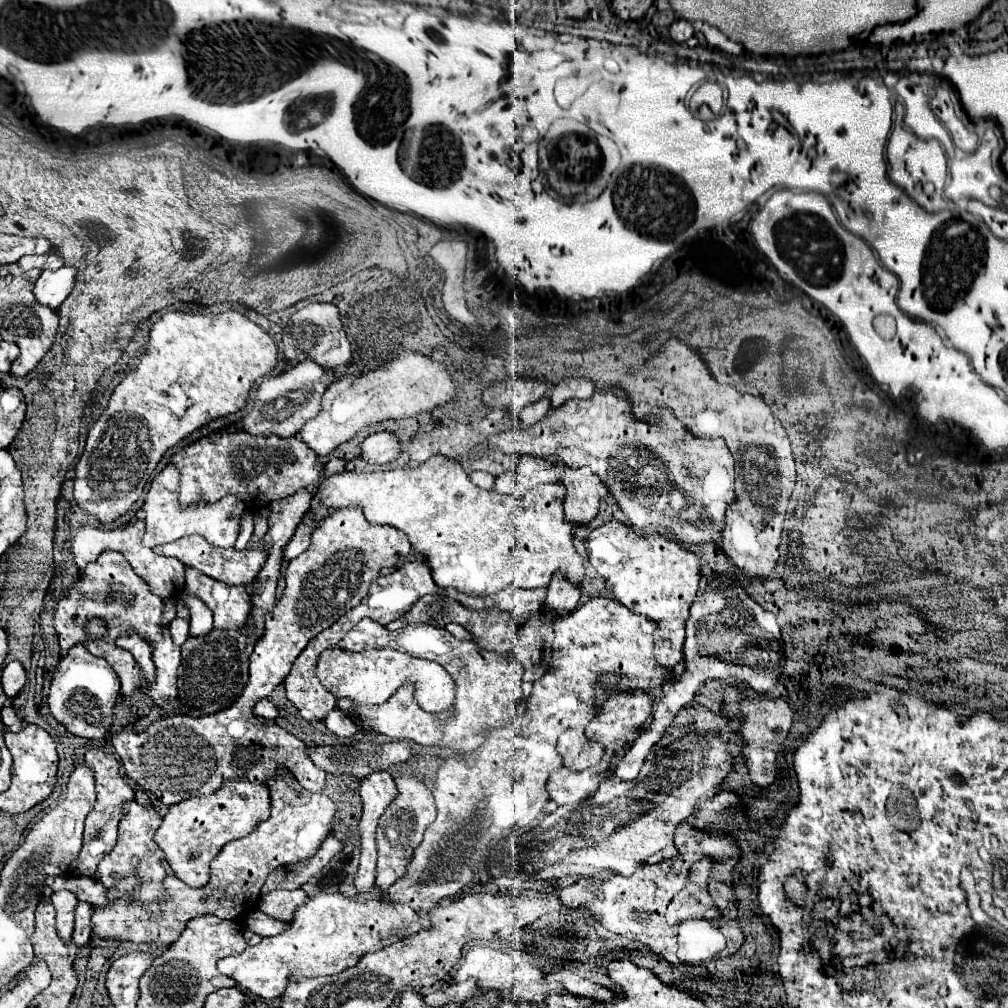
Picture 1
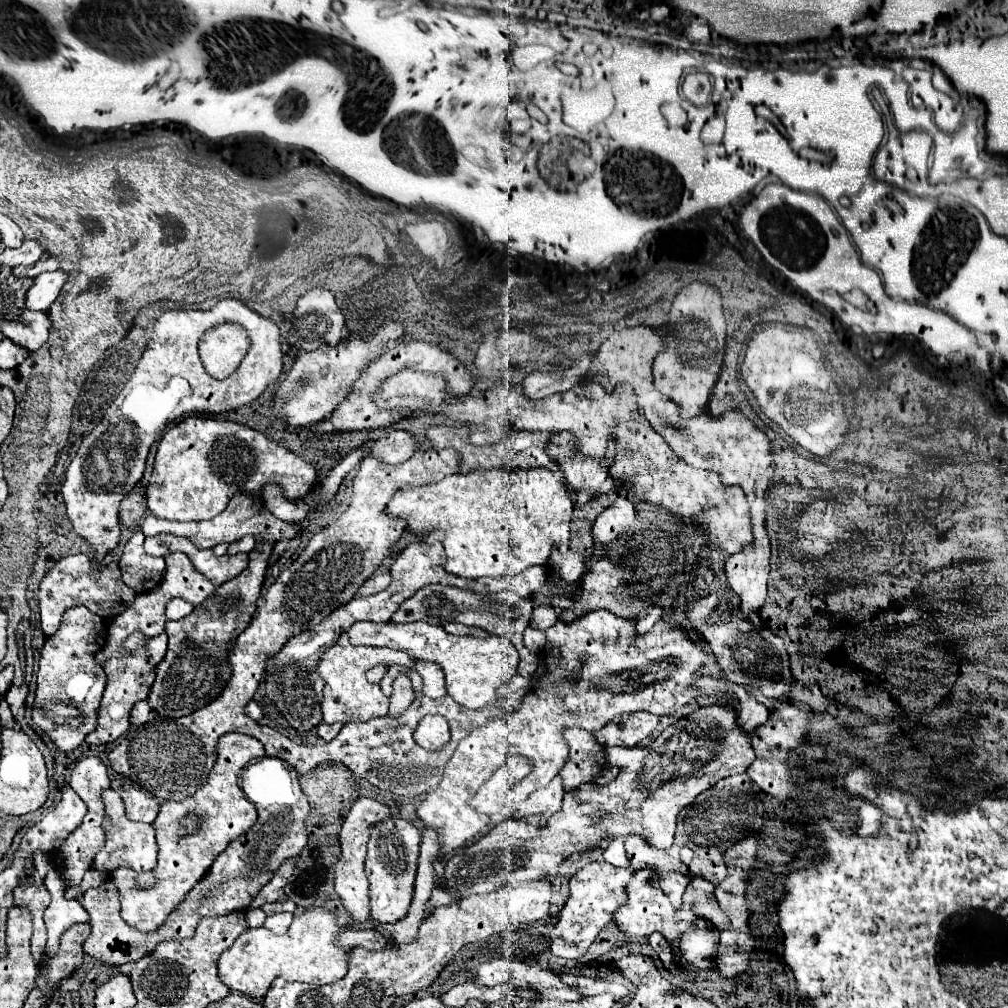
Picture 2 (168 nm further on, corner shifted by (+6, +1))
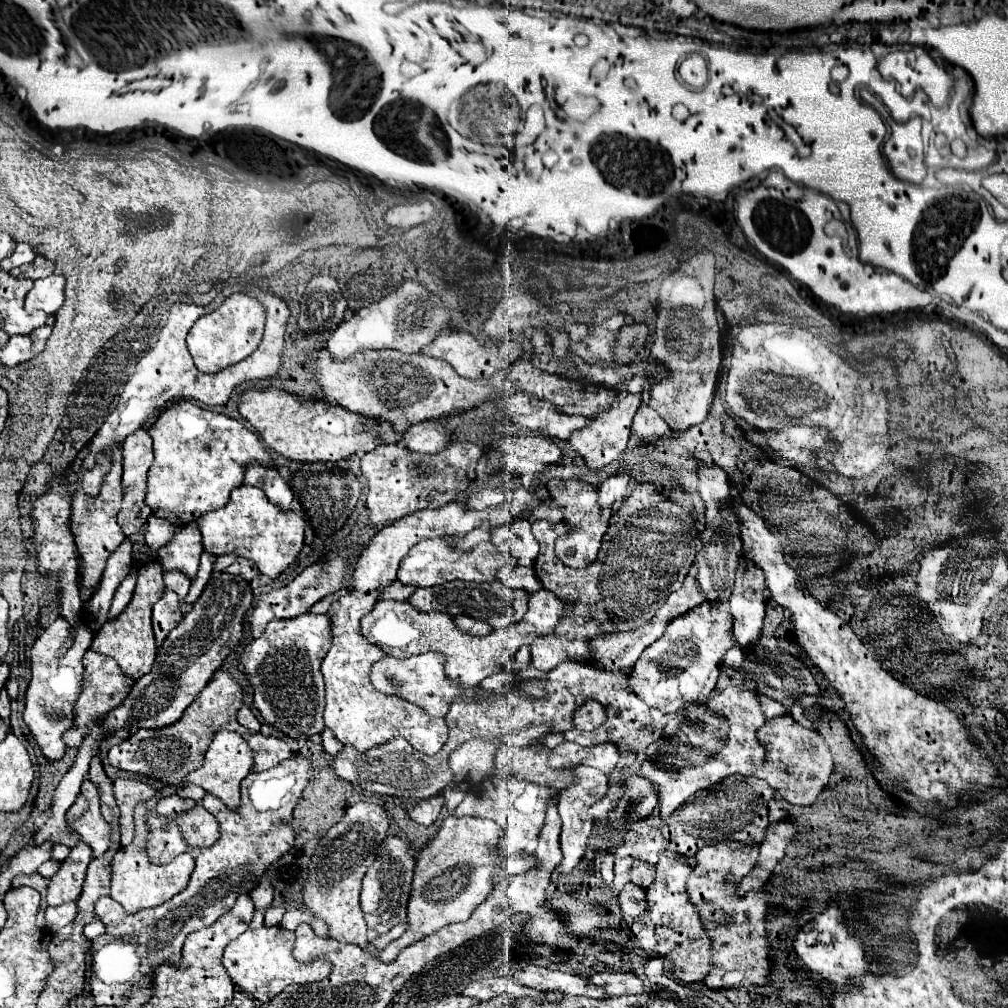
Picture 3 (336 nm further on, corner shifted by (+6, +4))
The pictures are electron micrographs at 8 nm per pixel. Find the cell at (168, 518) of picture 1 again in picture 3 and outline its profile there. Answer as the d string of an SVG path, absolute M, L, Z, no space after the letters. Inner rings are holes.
M237 487L225 507L209 511L209 515L203 515L197 519L197 523L203 535L205 551L217 557L235 553L251 559L257 563L259 571L271 579L279 577L303 549L303 533L306 528L303 515L295 511L283 511L281 507L273 505L259 487Z

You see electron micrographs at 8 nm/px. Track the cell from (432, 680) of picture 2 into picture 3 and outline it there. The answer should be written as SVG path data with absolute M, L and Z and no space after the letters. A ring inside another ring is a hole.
M423 653L417 657L409 657L409 659L395 659L395 657L385 655L381 661L377 661L373 665L371 683L377 691L381 691L385 695L397 695L397 697L421 707L431 717L441 717L441 719L447 715L449 707L457 699L463 699L463 697L477 699L477 693L481 691L481 687L471 687L469 691L461 691L457 687L457 683L453 683L445 675L445 655L441 655L441 653Z

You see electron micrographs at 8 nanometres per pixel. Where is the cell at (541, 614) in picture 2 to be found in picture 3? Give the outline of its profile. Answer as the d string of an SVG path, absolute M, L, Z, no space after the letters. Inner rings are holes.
M539 589L539 593L533 593L529 597L529 609L523 615L519 623L513 623L509 629L493 631L487 637L473 637L465 631L461 631L451 615L433 611L423 613L417 611L407 601L379 601L375 609L361 619L361 633L369 639L369 643L381 647L387 655L393 657L411 657L421 655L427 651L439 651L447 657L445 669L453 681L457 681L459 687L477 687L485 677L501 671L505 663L511 663L515 659L515 653L521 645L533 643L537 637L553 635L557 623L565 619L565 615L573 611L573 603L563 603L559 597L549 593L547 589Z

